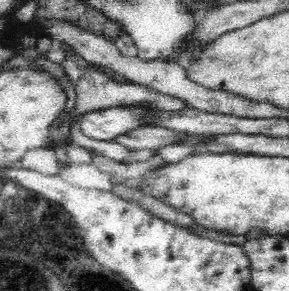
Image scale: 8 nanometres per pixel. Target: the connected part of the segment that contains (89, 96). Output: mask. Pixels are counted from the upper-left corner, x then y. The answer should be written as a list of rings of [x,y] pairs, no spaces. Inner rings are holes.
[[[75,52],[69,56],[69,58],[62,64],[62,68],[65,74],[73,81],[76,93],[76,114],[78,118],[87,111],[101,110],[109,107],[117,107],[122,102],[125,104],[137,104],[137,102],[149,101],[154,104],[155,108],[168,111],[181,110],[184,106],[184,102],[181,102],[179,98],[171,98],[165,96],[159,92],[141,87],[135,84],[117,84],[113,80],[108,79],[103,73],[99,71],[93,71],[89,66],[89,63],[85,62],[81,57],[77,56]]]

